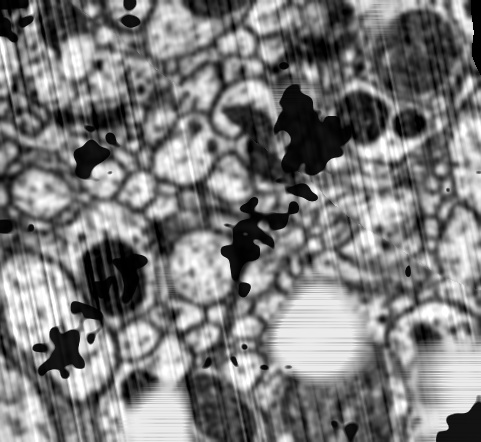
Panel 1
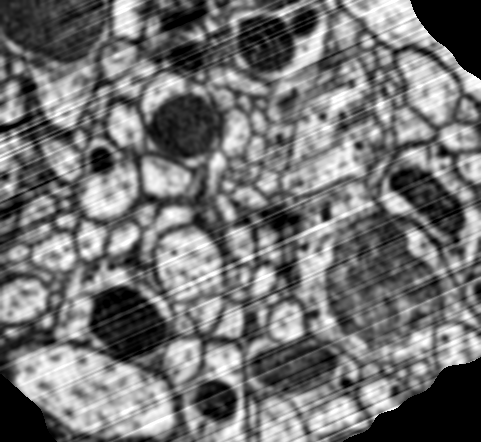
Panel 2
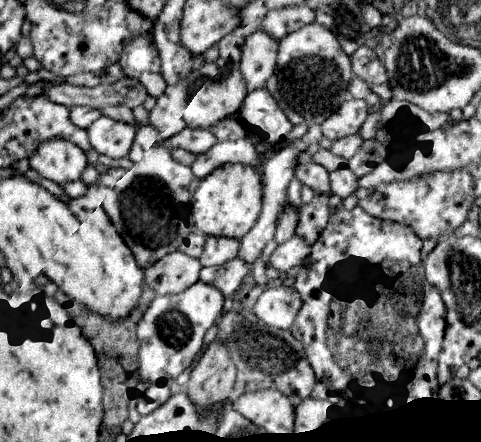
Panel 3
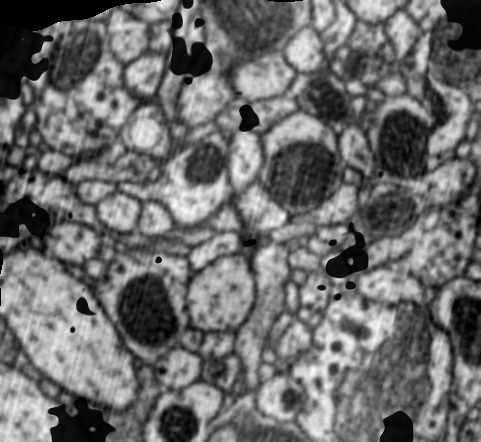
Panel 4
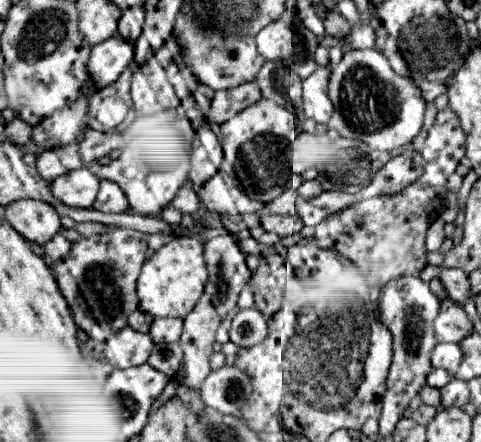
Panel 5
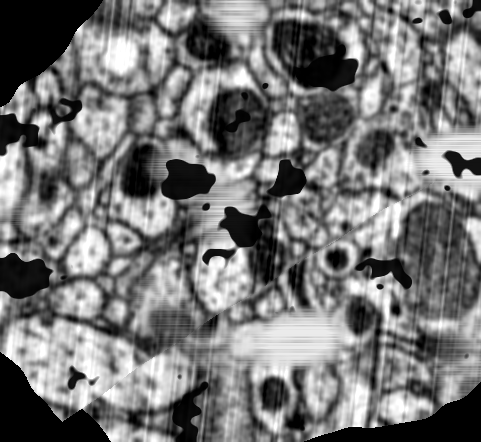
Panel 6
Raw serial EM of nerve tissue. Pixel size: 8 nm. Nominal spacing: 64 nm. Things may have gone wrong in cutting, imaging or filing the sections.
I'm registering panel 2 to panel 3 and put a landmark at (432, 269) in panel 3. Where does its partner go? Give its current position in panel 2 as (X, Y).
(391, 203)

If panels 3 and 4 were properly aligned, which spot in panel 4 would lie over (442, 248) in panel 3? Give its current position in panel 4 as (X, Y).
(446, 291)

